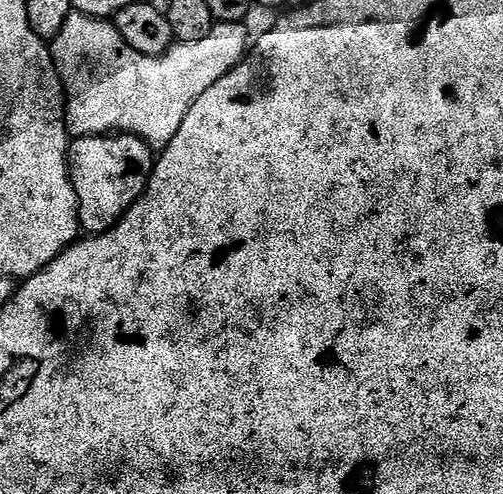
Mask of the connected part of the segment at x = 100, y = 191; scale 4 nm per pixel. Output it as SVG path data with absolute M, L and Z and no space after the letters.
M87 135L81 139L72 139L68 148L68 175L78 193L78 213L81 228L89 236L101 235L109 231L115 223L123 219L126 212L135 205L141 193L148 188L148 179L152 176L154 151L137 135Z

